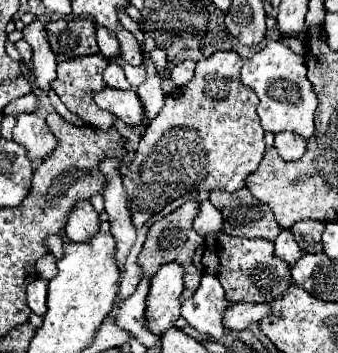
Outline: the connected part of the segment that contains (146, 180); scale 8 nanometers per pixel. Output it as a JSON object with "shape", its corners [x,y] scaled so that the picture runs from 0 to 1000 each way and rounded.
{"shape":[[[636,147],[630,159],[583,176],[577,187],[577,210],[565,221],[559,238],[547,238],[541,249],[524,249],[512,255],[506,266],[488,272],[488,300],[470,312],[470,329],[453,334],[453,346],[429,363],[429,374],[417,380],[417,402],[399,425],[399,448],[382,459],[370,493],[364,493],[364,527],[376,533],[376,561],[382,561],[382,589],[388,589],[388,612],[393,612],[393,635],[399,646],[417,646],[459,601],[470,601],[476,589],[488,589],[488,578],[500,578],[512,561],[524,555],[547,555],[553,544],[583,544],[583,550],[612,550],[618,538],[666,538],[666,544],[695,544],[707,533],[725,527],[725,504],[737,493],[749,493],[760,476],[766,476],[766,459],[778,448],[778,431],[784,431],[784,402],[778,402],[778,385],[784,385],[784,368],[772,363],[766,351],[766,329],[760,329],[760,272],[749,255],[725,249],[713,232],[707,232],[707,198],[713,198],[713,159],[701,147]]]}

